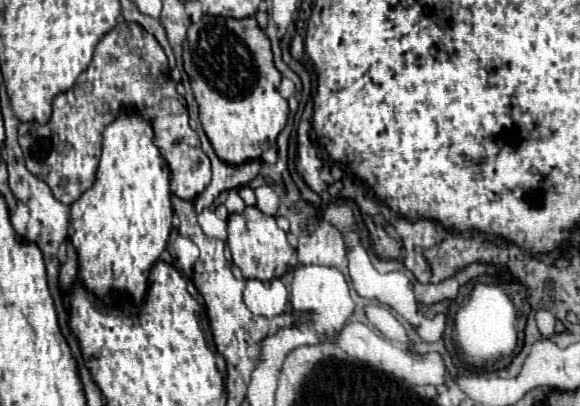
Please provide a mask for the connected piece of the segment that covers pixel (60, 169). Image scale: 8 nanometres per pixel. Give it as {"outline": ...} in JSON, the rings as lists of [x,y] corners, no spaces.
{"outline":[[[122,22],[98,42],[90,66],[78,76],[74,88],[60,92],[52,100],[52,118],[44,126],[38,122],[22,122],[18,128],[26,168],[50,186],[56,200],[72,204],[94,184],[102,132],[126,102],[134,102],[134,108],[150,118],[156,144],[172,172],[172,192],[184,200],[194,200],[208,186],[210,160],[200,148],[198,134],[188,124],[188,108],[170,78],[162,46],[140,24]]]}

